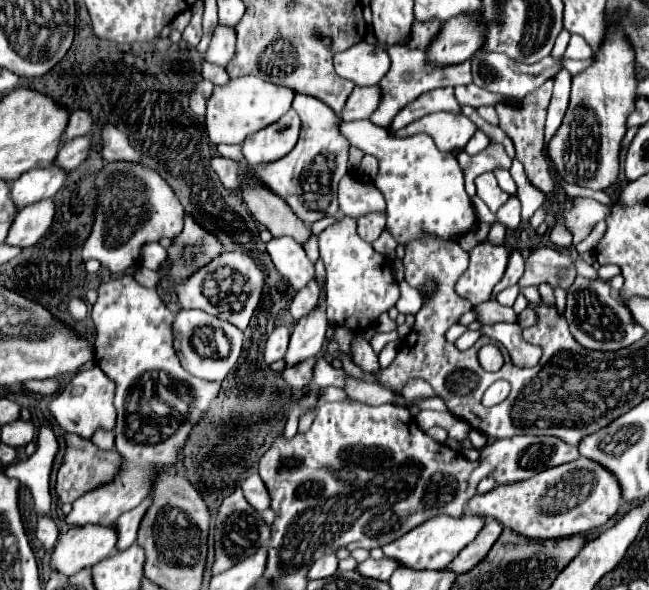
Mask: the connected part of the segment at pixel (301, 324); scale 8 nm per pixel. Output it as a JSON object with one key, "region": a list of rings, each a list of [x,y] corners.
{"region":[[[315,277],[317,285],[319,285],[319,305],[307,315],[301,317],[291,333],[291,341],[289,341],[289,349],[285,355],[287,367],[315,357],[321,353],[323,343],[325,343],[325,331],[327,331],[327,317],[325,317],[325,289],[323,289],[323,281],[319,281]]]}

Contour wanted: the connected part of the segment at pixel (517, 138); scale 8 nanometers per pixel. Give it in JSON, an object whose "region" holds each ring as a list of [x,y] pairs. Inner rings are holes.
{"region":[[[549,79],[535,93],[527,95],[525,105],[521,109],[513,109],[505,103],[499,103],[495,107],[497,115],[499,115],[499,127],[511,137],[511,141],[515,145],[515,151],[517,151],[517,159],[523,163],[531,185],[535,185],[543,193],[551,193],[555,189],[555,181],[549,175],[549,167],[547,167],[547,161],[543,157],[543,145],[545,145],[543,129],[545,129],[545,117],[547,117],[547,105],[549,105],[549,99],[551,99],[551,91],[553,91],[553,79]]]}

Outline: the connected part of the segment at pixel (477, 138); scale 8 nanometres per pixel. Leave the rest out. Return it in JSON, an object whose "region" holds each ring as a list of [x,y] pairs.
{"region":[[[475,131],[475,135],[469,139],[469,143],[467,143],[467,147],[465,147],[465,153],[467,153],[467,155],[477,155],[477,153],[483,151],[487,145],[489,145],[489,137],[487,137],[483,131]]]}

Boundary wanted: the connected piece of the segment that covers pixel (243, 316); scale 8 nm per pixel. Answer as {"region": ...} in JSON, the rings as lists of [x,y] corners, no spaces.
{"region":[[[221,253],[211,263],[203,265],[203,269],[197,269],[191,277],[179,279],[175,283],[175,295],[179,305],[185,309],[201,309],[209,315],[237,325],[239,329],[245,329],[259,305],[263,279],[265,277],[261,269],[247,253]]]}

